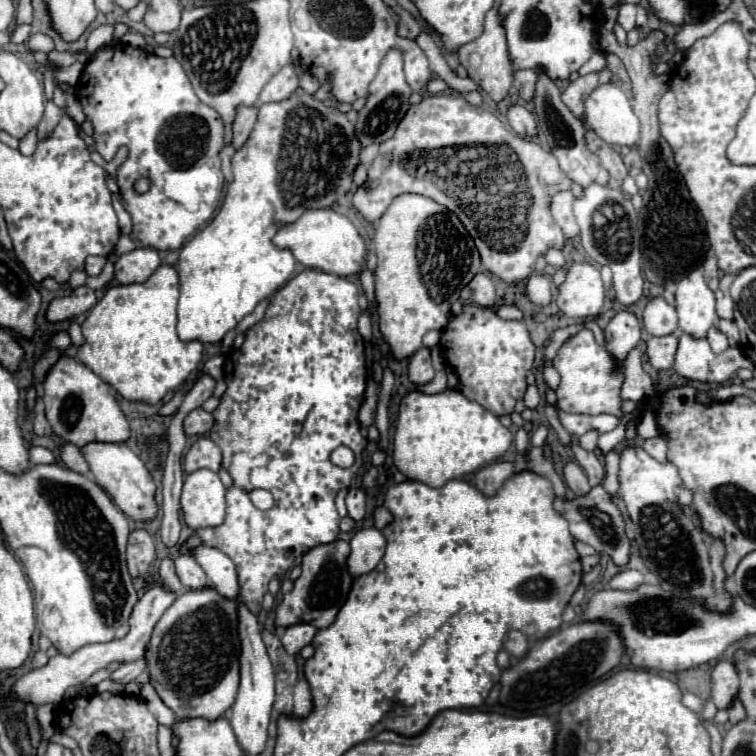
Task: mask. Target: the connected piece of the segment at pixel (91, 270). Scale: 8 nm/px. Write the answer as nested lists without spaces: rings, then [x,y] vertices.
[[[89,256],[87,262],[85,262],[85,274],[87,274],[87,276],[97,276],[97,274],[101,274],[105,262],[107,262],[105,256]]]

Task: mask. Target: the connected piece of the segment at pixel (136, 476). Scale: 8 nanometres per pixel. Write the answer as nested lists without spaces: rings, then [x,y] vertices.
[[[89,442],[81,448],[81,454],[89,462],[89,468],[97,480],[99,486],[107,490],[107,494],[113,498],[113,502],[123,510],[125,516],[131,516],[133,520],[151,520],[157,512],[155,506],[155,484],[143,464],[143,460],[129,450],[121,442]]]

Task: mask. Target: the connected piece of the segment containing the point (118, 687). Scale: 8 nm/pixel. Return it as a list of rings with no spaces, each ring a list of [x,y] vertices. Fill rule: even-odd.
[[[103,680],[101,684],[97,684],[97,694],[101,694],[101,692],[111,692],[111,694],[121,694],[125,690],[125,686],[123,684],[119,684],[119,682],[113,682],[113,680]]]

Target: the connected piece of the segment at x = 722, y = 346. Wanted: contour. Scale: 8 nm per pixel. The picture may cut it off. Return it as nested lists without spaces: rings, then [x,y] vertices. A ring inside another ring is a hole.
[[[711,328],[709,330],[709,334],[707,334],[707,342],[711,344],[711,350],[715,352],[715,354],[719,354],[719,352],[723,352],[723,350],[727,350],[727,336],[723,334],[723,332],[719,332],[717,328]]]

